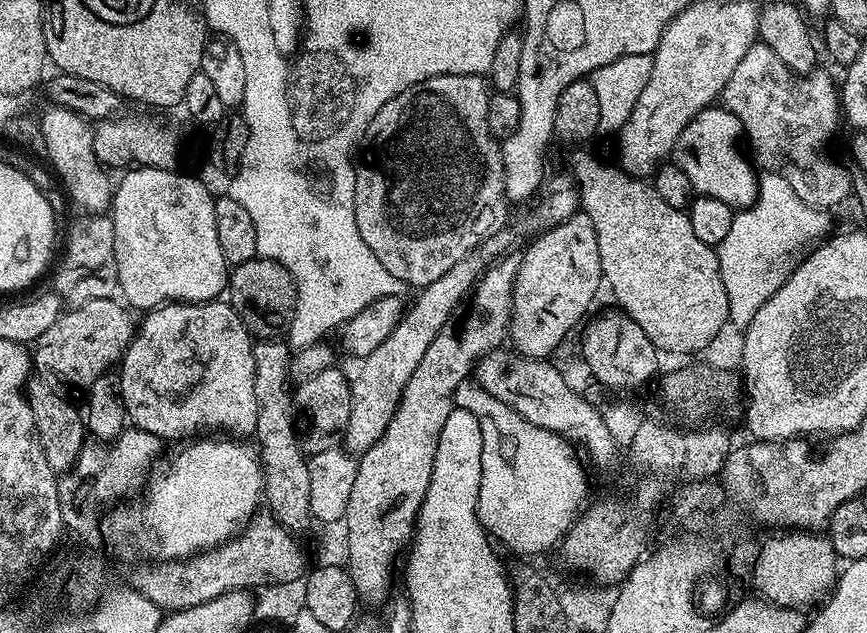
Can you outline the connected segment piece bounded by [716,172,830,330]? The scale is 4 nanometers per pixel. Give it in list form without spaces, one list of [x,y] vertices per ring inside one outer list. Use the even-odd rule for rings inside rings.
[[[764,172],[759,177],[760,193],[755,202],[748,208],[739,209],[733,215],[730,222],[730,230],[726,238],[716,248],[716,257],[718,266],[722,274],[722,286],[726,286],[726,298],[728,299],[728,318],[731,327],[737,330],[743,330],[750,326],[754,314],[758,314],[758,309],[762,307],[762,302],[770,298],[774,293],[784,285],[789,269],[780,268],[784,264],[787,256],[795,254],[799,248],[807,249],[808,243],[819,241],[828,233],[828,216],[829,213],[823,208],[811,208],[794,194],[794,189],[786,182],[786,178],[778,178],[778,174],[773,172]]]

